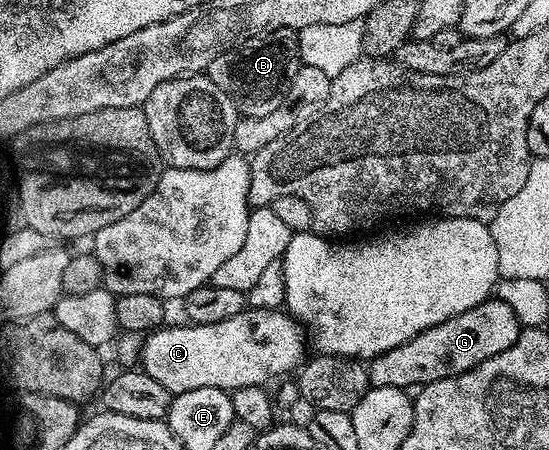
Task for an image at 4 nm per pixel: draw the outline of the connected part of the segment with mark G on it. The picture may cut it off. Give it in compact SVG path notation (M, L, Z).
M490 298L479 306L447 318L447 322L431 326L415 334L415 338L372 357L367 364L370 385L374 388L413 390L448 376L458 376L479 366L487 358L507 350L507 346L511 346L519 338L522 327L515 316L515 310L507 302Z

